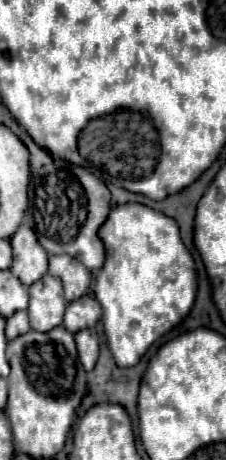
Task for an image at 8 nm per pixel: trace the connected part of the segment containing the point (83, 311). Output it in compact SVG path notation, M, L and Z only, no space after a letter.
M84 295L84 297L80 297L78 301L72 301L66 307L64 327L70 333L78 333L82 329L94 327L100 321L100 317L102 317L102 307L98 305L98 301L88 297L88 295Z

